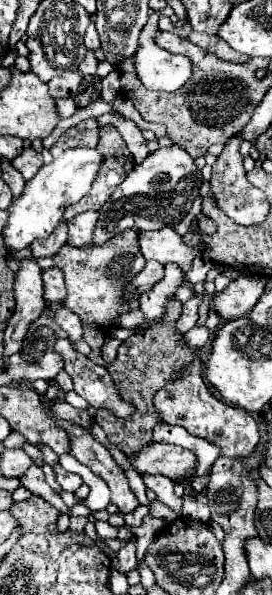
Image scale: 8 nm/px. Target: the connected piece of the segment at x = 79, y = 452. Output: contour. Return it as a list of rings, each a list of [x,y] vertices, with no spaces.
[[[58,421],[58,425],[62,425],[66,433],[70,433],[68,453],[108,483],[112,491],[112,503],[118,505],[122,513],[134,511],[138,507],[138,499],[130,491],[126,475],[118,467],[118,463],[112,459],[110,451],[104,445],[100,445],[90,433],[86,433],[86,429],[78,425],[70,425],[70,421]]]

